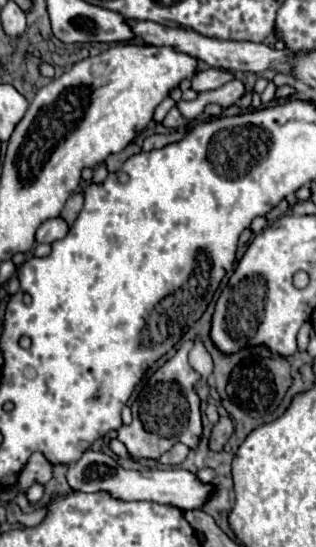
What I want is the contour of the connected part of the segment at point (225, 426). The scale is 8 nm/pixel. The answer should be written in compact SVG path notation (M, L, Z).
M222 415L220 421L214 425L214 431L212 431L212 437L210 437L210 449L212 451L222 451L224 445L228 443L232 431L234 431L234 427L232 427L230 417Z

